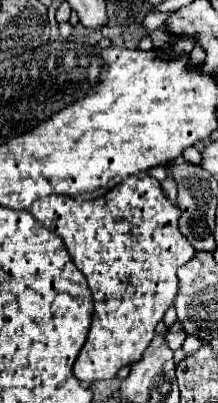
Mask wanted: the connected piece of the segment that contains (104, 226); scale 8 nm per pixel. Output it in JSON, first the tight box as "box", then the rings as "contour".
{"box":[29,172,195,384],"contour":[[[143,172],[125,178],[119,186],[115,186],[115,190],[109,190],[95,200],[81,202],[73,196],[51,194],[35,200],[29,212],[39,224],[43,224],[43,228],[55,232],[63,240],[69,256],[73,258],[75,266],[85,274],[93,292],[93,322],[89,328],[87,342],[75,360],[73,374],[83,384],[113,378],[123,366],[129,366],[143,356],[145,348],[155,336],[155,326],[163,320],[165,310],[173,306],[173,300],[177,296],[177,268],[187,264],[195,256],[195,248],[179,232],[179,206],[165,196],[161,184],[155,178]]]}

